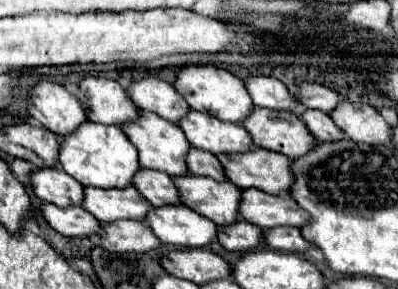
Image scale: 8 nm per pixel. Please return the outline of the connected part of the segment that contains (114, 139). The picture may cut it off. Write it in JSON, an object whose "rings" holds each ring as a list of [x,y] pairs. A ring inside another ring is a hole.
{"rings":[[[96,122],[82,124],[74,134],[62,138],[60,156],[62,168],[76,178],[82,186],[98,186],[98,188],[126,188],[132,186],[132,176],[140,170],[136,146],[130,144],[128,136],[120,126],[104,126]]]}

